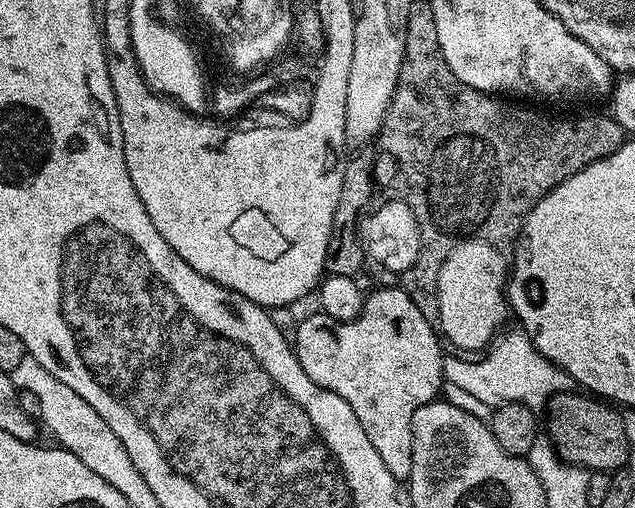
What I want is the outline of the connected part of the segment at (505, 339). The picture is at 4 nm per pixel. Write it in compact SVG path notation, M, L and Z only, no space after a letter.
M514 326L506 334L501 333L484 354L487 355L476 361L470 358L467 359L470 361L464 362L461 355L447 355L443 359L443 377L450 383L458 384L490 407L510 403L523 404L526 400L526 348L534 345L531 341L526 344L529 339L525 329Z

